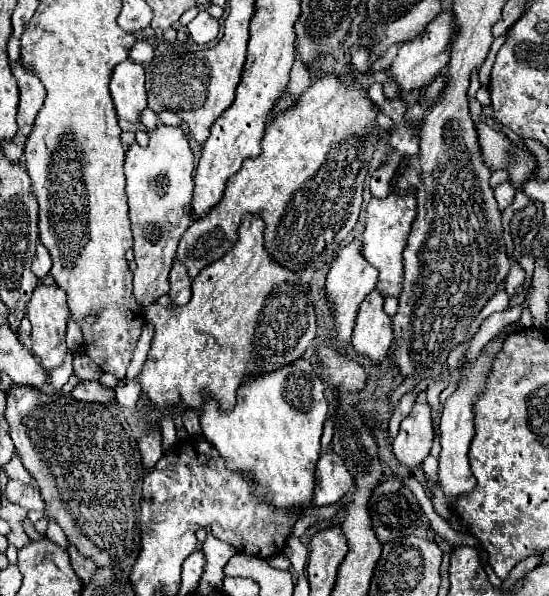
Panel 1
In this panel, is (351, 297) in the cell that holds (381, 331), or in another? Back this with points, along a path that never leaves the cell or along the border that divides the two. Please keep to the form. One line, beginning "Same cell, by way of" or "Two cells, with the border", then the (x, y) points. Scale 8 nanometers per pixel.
Two cells, with the border (350, 345), (359, 307), (362, 305), (365, 297), (371, 291), (376, 290)

